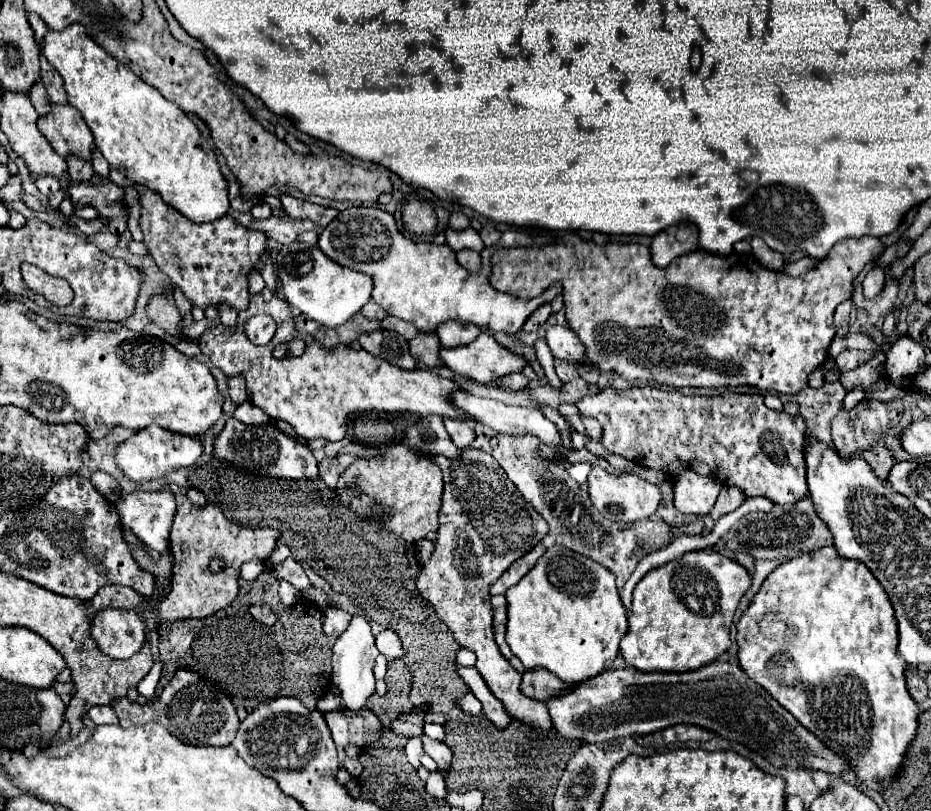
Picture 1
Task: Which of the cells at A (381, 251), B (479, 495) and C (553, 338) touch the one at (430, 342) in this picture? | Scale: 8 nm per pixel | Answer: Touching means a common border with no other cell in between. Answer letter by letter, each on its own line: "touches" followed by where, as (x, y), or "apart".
A: touches (427, 332)
B: apart
C: apart

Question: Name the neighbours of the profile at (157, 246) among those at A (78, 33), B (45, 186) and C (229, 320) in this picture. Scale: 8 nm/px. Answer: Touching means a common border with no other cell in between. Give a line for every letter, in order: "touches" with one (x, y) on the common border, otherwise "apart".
A: touches (177, 209)
B: apart
C: touches (229, 306)

